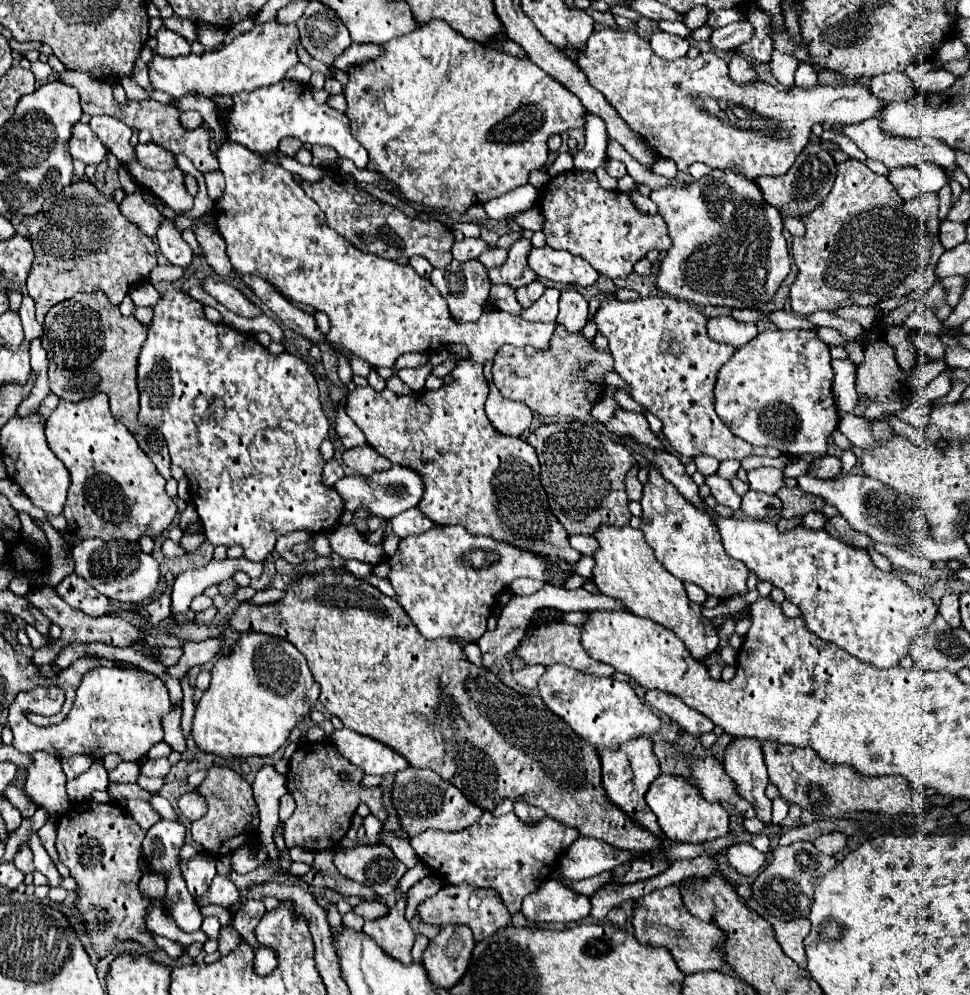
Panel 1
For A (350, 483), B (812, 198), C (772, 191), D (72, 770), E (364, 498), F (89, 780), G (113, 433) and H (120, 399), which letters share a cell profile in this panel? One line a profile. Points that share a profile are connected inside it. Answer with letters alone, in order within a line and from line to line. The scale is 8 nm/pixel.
A E
B C
D
F
G
H

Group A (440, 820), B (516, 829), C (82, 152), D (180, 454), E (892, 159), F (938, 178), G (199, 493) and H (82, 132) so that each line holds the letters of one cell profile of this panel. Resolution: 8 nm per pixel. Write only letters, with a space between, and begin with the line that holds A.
A
B
C H
D G
E
F

